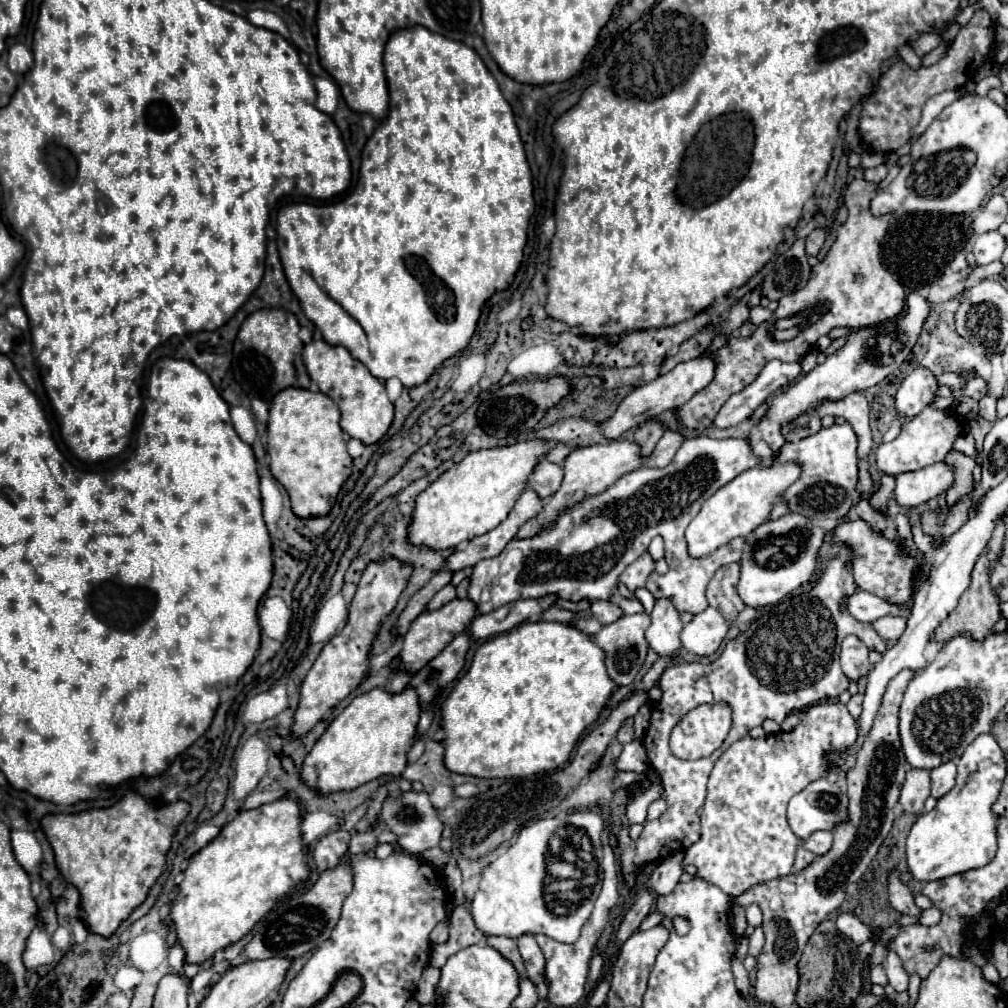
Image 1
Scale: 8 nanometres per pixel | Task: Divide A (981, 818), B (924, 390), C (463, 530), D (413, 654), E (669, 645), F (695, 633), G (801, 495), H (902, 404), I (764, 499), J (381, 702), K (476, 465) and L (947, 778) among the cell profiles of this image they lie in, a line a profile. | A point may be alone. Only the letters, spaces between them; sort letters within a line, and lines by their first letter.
A
B H
C K
D
E
F
G
I
J
L

